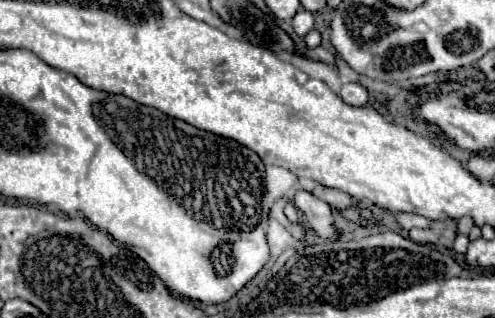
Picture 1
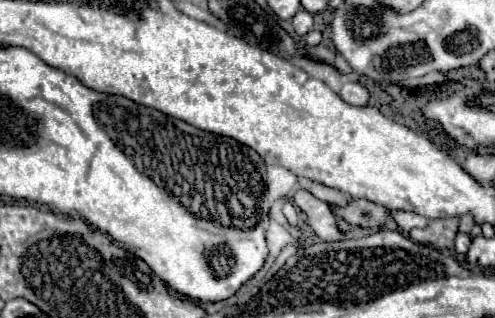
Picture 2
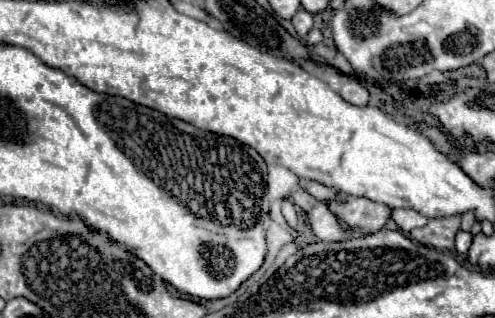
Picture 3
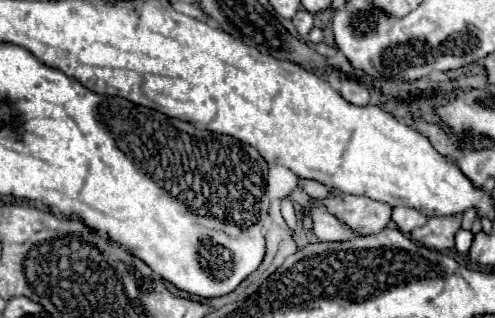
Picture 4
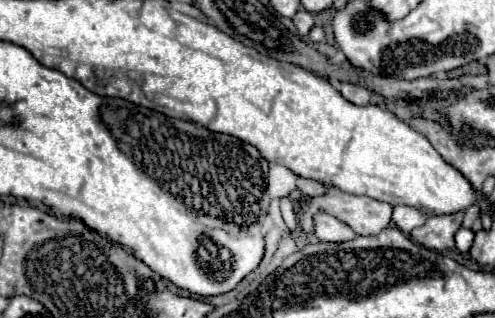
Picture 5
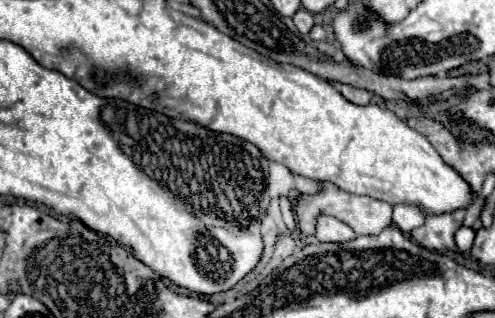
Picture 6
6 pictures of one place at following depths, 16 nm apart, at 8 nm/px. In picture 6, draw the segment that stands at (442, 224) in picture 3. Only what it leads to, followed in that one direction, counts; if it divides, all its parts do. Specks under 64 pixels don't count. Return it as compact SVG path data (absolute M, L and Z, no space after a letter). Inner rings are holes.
M466 208L446 214L428 214L426 222L410 232L410 238L426 250L436 250L444 254L456 248L454 234L462 226L464 216L466 216Z

